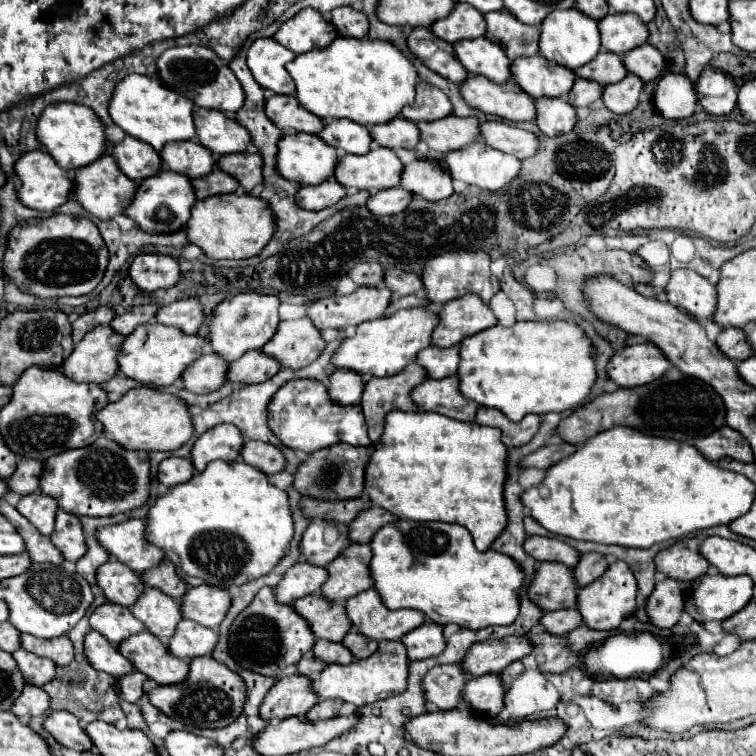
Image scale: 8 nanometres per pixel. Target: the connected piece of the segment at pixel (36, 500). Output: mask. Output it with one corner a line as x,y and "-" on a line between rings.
28,494
22,496
20,502
16,504
16,510
26,516
30,520
32,526
38,528
40,534
50,536
54,530
54,516
58,510
56,500
52,500
50,496
42,496
42,494

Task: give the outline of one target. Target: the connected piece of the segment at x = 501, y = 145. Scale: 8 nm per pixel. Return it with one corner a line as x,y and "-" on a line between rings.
482,122
482,138
488,146
508,152
520,160
534,156
540,146
536,134
510,126
506,122

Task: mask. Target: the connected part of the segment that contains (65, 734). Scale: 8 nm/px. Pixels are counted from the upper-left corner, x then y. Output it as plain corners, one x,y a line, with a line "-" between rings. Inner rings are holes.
52,712
44,720
42,726
64,748
72,748
76,752
92,750
92,742
88,740
88,736
84,736
84,728
76,720
76,716
68,714
68,712

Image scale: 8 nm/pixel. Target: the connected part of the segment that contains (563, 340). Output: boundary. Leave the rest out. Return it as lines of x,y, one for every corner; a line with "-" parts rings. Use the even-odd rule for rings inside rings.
570,320
556,322
516,322
514,326
492,326
460,342
460,364
458,364
458,388
468,400
480,406
496,408
504,412
512,422
520,422
526,414
564,412
582,404
588,398
590,388
596,380
592,344
588,336

